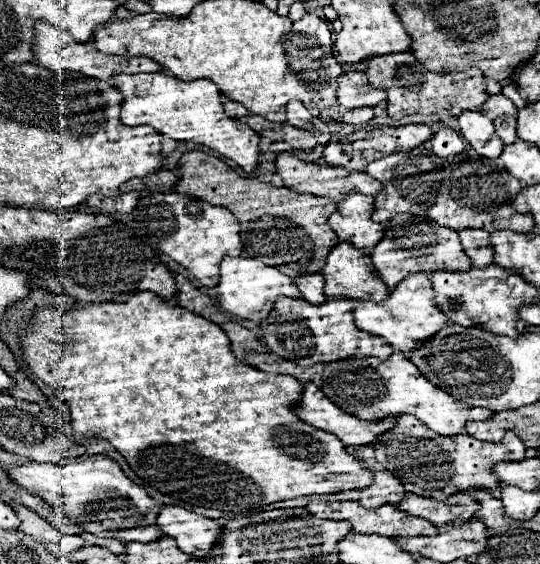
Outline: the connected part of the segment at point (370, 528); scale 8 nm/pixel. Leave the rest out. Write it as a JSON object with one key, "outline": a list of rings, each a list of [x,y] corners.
{"outline":[[[332,501],[332,503],[326,503],[328,505],[328,513],[330,517],[334,515],[336,519],[344,519],[348,515],[348,521],[352,523],[352,529],[356,533],[376,533],[376,535],[386,535],[386,537],[406,537],[406,535],[436,535],[438,529],[430,523],[430,521],[424,521],[424,519],[418,519],[418,517],[412,517],[400,509],[396,509],[394,505],[380,505],[376,509],[366,509],[366,507],[360,507],[356,501]]]}

